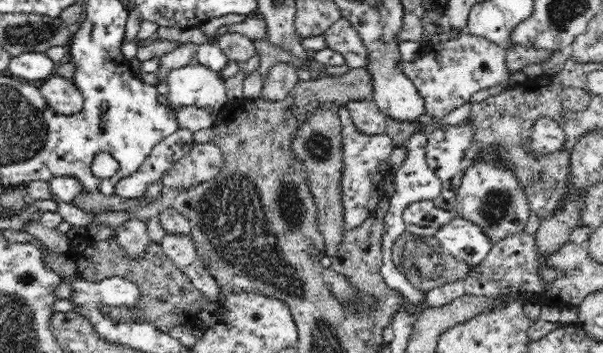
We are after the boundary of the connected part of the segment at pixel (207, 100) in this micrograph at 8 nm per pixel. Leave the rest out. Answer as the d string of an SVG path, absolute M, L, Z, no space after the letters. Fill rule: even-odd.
M199 63L191 66L175 69L167 75L167 99L169 106L176 111L178 107L195 105L199 107L214 107L215 111L220 110L229 100L227 98L227 87L225 80L218 71L211 70Z

